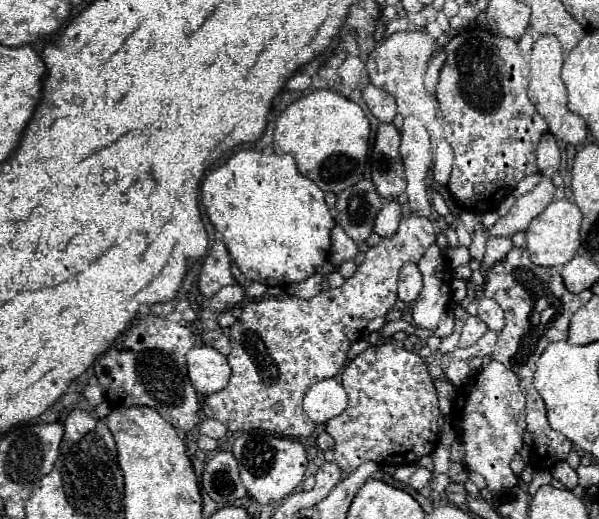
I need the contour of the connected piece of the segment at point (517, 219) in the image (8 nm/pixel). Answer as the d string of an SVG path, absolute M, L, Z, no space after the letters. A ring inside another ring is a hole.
M542 175L540 183L528 191L526 195L518 197L514 207L492 227L492 235L504 235L510 237L516 231L526 231L528 223L540 215L540 211L544 211L544 207L548 207L548 203L554 201L554 193L556 193L556 185L550 177Z

